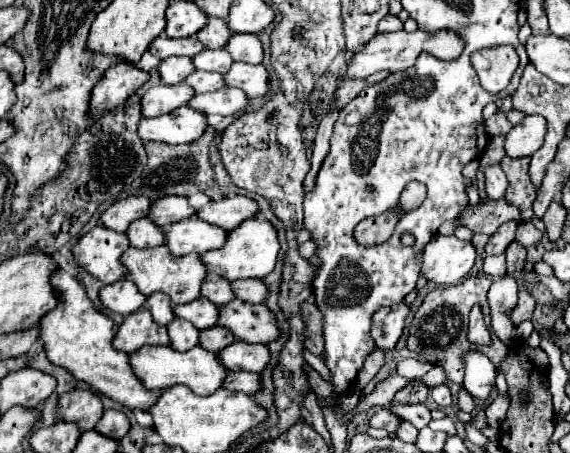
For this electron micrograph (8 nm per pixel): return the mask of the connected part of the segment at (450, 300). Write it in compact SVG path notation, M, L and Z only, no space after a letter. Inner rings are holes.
M471 277L471 279L465 279L463 283L459 285L451 285L447 289L433 289L421 303L421 307L413 313L413 321L409 325L409 335L407 335L407 349L421 357L423 361L431 363L431 365L439 365L443 367L445 375L449 381L453 381L455 385L461 385L463 383L463 361L461 361L461 355L463 351L471 349L471 341L467 339L467 323L469 323L469 311L475 303L481 305L481 311L483 311L483 319L485 319L485 325L491 333L491 345L483 345L481 351L485 355L489 355L491 363L495 367L499 367L503 363L503 359L507 357L507 345L503 341L499 341L493 333L493 329L489 327L491 325L491 317L489 317L489 305L487 305L487 291L491 287L493 279L491 277Z

